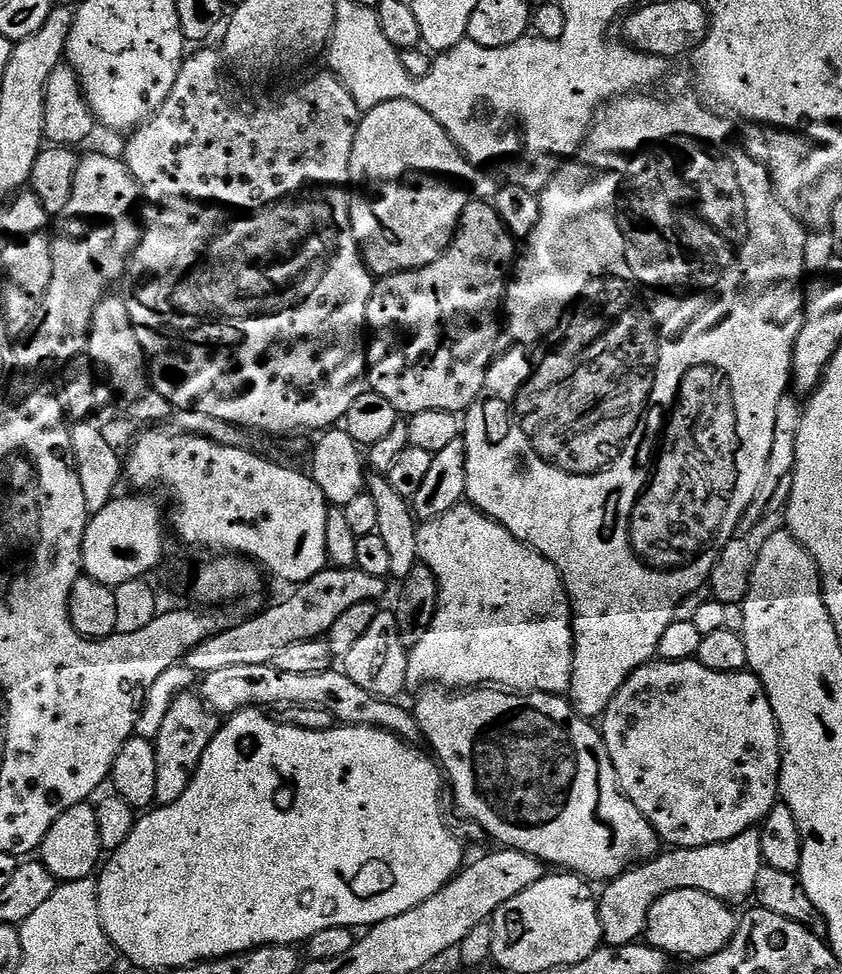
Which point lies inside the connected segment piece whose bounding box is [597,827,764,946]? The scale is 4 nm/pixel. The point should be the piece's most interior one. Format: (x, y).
(728, 871)

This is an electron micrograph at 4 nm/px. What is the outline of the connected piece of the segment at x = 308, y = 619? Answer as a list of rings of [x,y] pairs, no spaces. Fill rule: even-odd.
[[[324,568],[314,578],[310,578],[304,584],[299,585],[281,604],[276,604],[273,608],[268,608],[265,612],[260,612],[257,616],[252,616],[249,620],[241,619],[239,622],[227,628],[225,632],[220,632],[216,636],[211,636],[209,640],[204,640],[194,651],[187,653],[186,662],[190,670],[194,670],[201,677],[210,674],[214,670],[223,670],[229,666],[262,666],[271,664],[277,658],[280,651],[292,645],[293,642],[306,642],[307,640],[318,640],[327,637],[330,626],[338,622],[346,610],[353,606],[362,606],[362,602],[380,602],[384,596],[385,578],[374,578],[374,574],[362,574],[362,570],[354,568]]]

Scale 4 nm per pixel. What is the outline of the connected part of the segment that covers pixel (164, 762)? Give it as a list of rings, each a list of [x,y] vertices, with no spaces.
[[[184,692],[174,698],[166,719],[162,722],[162,730],[154,741],[158,758],[158,778],[154,785],[157,805],[178,802],[178,798],[186,794],[186,786],[190,786],[192,776],[202,762],[202,754],[206,754],[206,746],[210,746],[210,742],[216,737],[221,723],[221,717],[211,712],[199,695]]]

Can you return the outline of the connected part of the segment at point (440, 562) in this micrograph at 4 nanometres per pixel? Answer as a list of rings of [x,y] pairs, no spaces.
[[[461,502],[458,506],[454,506],[454,510],[450,510],[446,514],[442,514],[433,520],[423,521],[418,527],[418,554],[420,555],[419,563],[424,564],[432,571],[436,577],[436,613],[430,622],[430,626],[426,630],[426,634],[422,634],[422,638],[413,646],[408,653],[408,665],[406,666],[406,682],[409,686],[420,686],[425,682],[435,682],[437,685],[453,690],[471,690],[477,686],[499,686],[501,689],[507,690],[513,694],[523,694],[525,692],[545,692],[551,696],[564,696],[567,693],[570,682],[572,681],[572,617],[568,607],[568,596],[564,593],[564,584],[560,581],[560,571],[551,564],[551,562],[540,552],[534,551],[524,544],[518,538],[514,538],[514,534],[510,534],[502,527],[498,521],[485,516],[479,508],[468,502]]]

